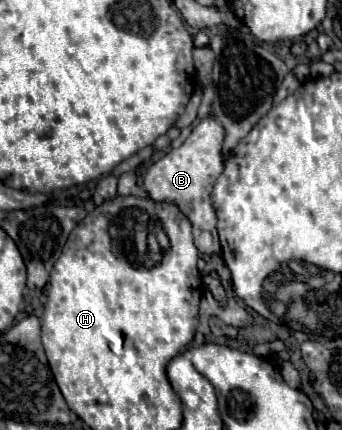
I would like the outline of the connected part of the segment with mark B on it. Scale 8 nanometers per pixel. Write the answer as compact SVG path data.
M208 115L192 129L188 139L178 149L172 149L162 159L154 161L146 169L146 179L144 179L150 199L176 203L178 209L188 217L188 221L192 223L196 247L200 253L206 255L220 251L220 241L216 233L216 213L210 201L210 193L224 169L222 141L224 141L222 125L212 115Z

